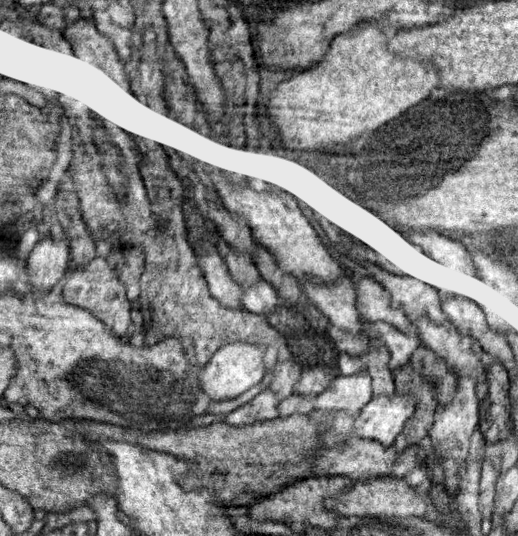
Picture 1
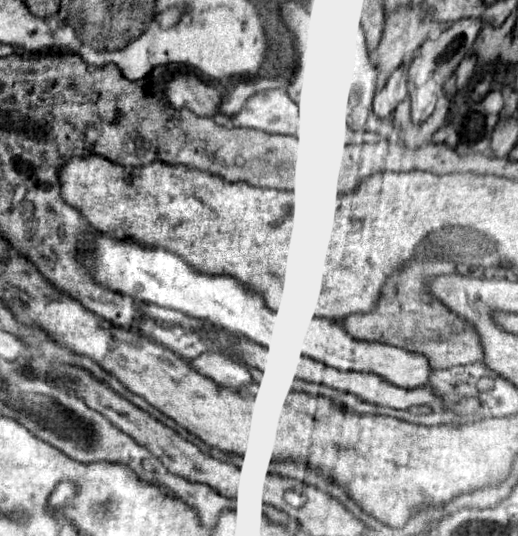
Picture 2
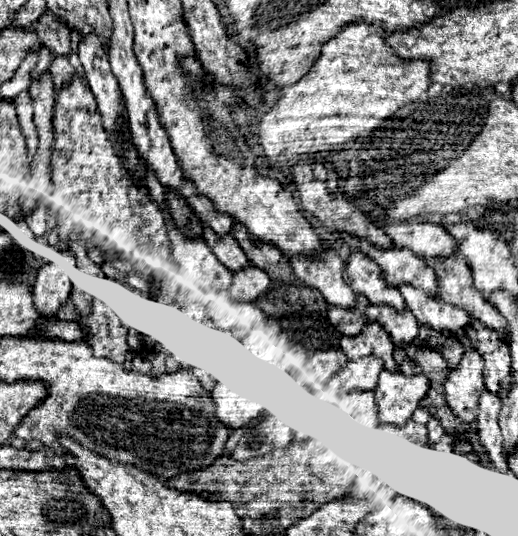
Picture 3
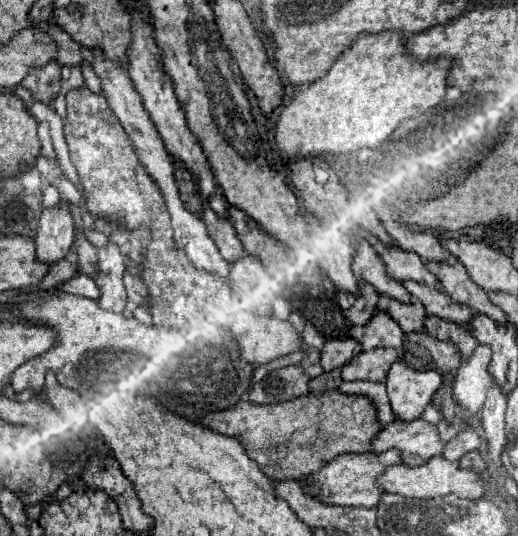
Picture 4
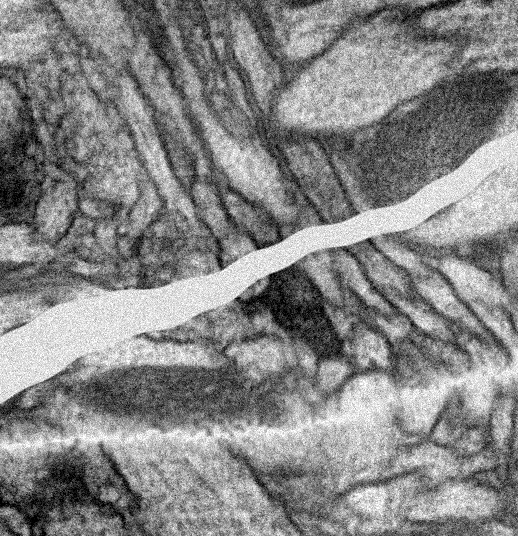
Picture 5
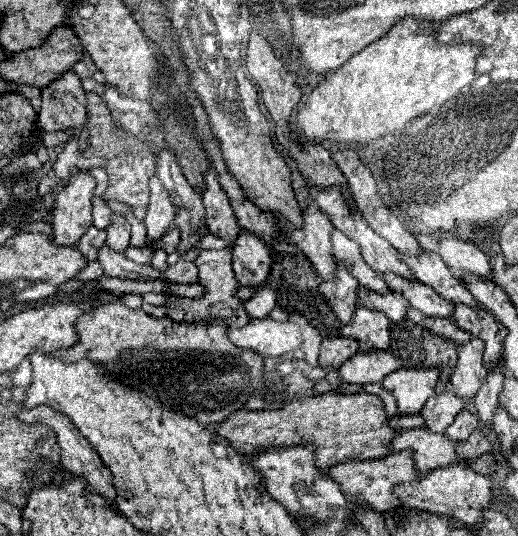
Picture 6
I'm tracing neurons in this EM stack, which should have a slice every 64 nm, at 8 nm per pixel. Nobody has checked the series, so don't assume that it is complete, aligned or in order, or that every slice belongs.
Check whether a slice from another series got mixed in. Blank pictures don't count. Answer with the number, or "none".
2

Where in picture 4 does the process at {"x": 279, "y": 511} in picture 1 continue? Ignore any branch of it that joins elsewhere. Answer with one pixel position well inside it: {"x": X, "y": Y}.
{"x": 352, "y": 480}

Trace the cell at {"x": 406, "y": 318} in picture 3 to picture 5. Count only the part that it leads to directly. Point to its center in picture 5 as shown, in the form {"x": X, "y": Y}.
{"x": 395, "y": 328}

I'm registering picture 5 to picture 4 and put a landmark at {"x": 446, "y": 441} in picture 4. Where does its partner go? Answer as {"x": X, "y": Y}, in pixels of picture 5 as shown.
{"x": 453, "y": 461}

